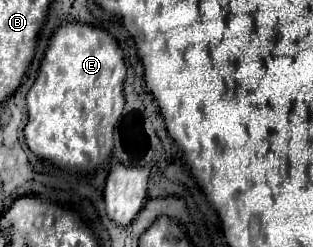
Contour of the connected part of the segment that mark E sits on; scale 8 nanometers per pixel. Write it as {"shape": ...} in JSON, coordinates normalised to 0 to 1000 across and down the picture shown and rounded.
{"shape":[[[208,93],[176,117],[150,174],[150,206],[125,255],[118,320],[86,377],[93,490],[80,506],[86,595],[137,644],[157,644],[182,676],[240,692],[304,692],[361,611],[361,522],[387,474],[399,393],[399,247],[393,206],[367,158],[342,158],[329,126],[265,93]]]}

